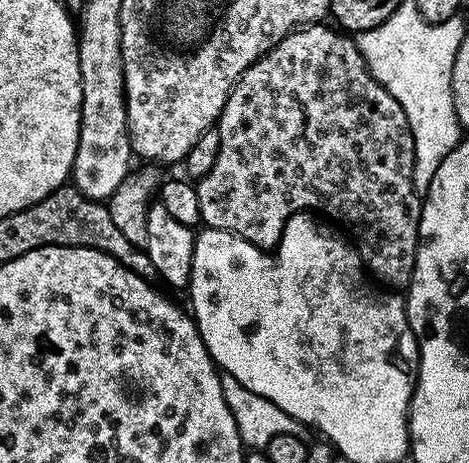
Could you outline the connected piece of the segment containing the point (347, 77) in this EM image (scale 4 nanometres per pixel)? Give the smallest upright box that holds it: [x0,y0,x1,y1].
[195,22,421,290]

